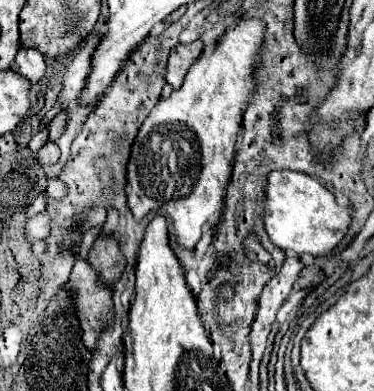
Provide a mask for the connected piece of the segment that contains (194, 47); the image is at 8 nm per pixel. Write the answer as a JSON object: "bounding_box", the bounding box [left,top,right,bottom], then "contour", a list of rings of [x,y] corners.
{"bounding_box":[166,40,202,88],"contour":[[[194,40],[190,44],[178,44],[170,50],[168,56],[168,74],[166,74],[166,82],[172,84],[172,88],[180,88],[180,84],[184,82],[184,76],[188,72],[188,68],[196,62],[196,58],[202,54],[202,40]]]}

